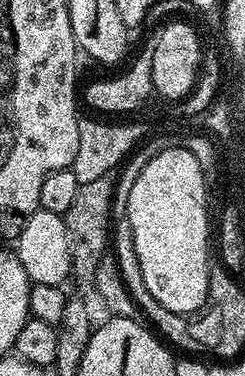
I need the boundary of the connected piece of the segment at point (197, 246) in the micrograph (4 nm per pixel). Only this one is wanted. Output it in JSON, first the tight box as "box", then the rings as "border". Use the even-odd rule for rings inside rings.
{"box":[126,146,204,315],"border":[[[175,146],[150,159],[142,167],[142,175],[134,179],[134,187],[126,194],[128,210],[126,216],[130,223],[134,251],[138,255],[138,267],[142,267],[142,280],[146,282],[146,291],[166,307],[183,315],[196,315],[204,306],[204,189],[200,189],[200,169],[196,165],[200,160],[183,146]]]}

